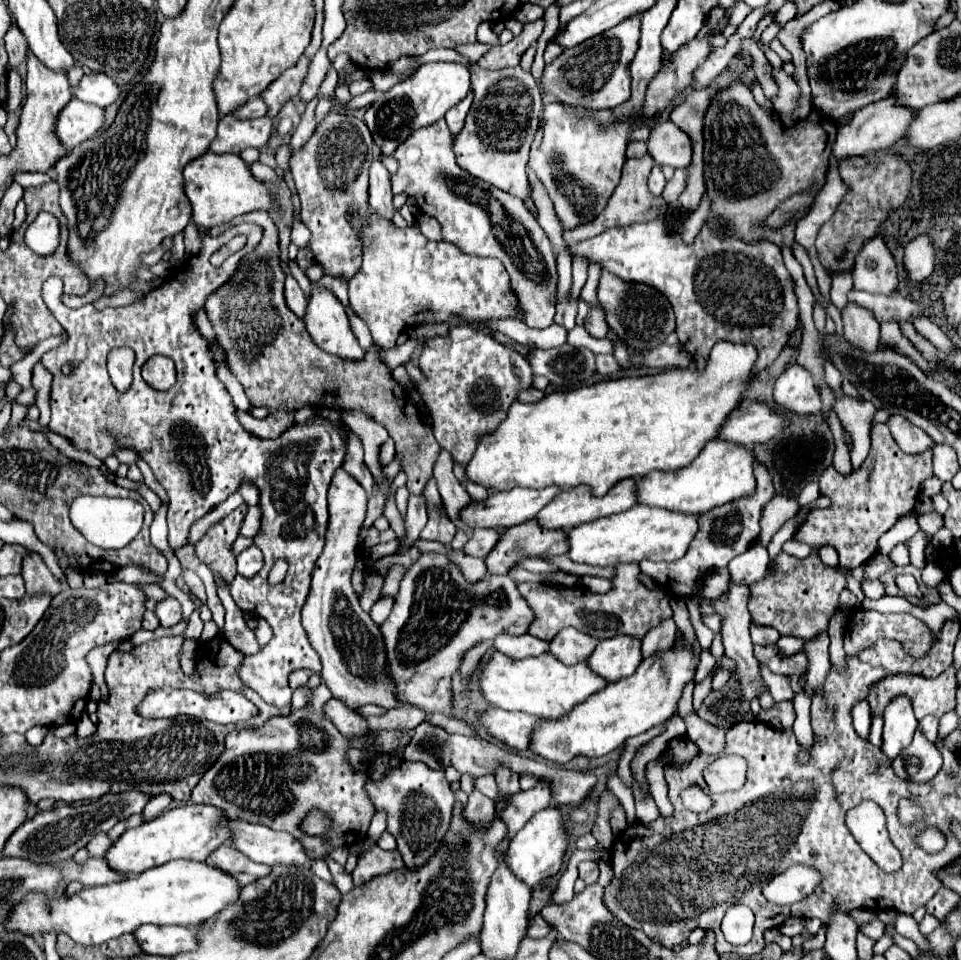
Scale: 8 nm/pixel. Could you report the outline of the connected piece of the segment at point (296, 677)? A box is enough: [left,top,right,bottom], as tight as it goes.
[288,670,315,690]

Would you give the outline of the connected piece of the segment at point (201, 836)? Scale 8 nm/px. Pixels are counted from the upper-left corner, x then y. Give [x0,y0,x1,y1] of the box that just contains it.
[104,804,222,876]

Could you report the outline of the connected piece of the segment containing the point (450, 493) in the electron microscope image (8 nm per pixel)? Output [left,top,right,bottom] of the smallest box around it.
[434,450,470,528]

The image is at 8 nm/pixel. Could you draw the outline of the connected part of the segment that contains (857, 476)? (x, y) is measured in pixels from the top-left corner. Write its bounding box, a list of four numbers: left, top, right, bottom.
[794,424,932,566]

